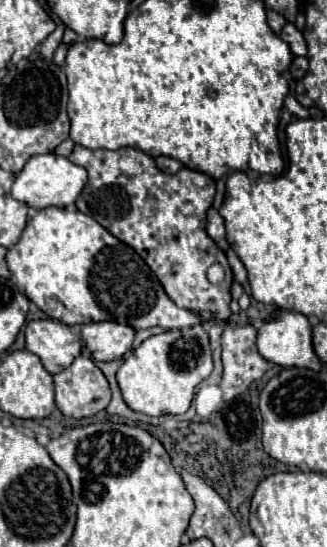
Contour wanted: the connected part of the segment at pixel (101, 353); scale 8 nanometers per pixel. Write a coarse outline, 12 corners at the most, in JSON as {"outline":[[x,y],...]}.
{"outline":[[117,322],[81,326],[93,360],[111,362],[131,350],[135,330]]}

